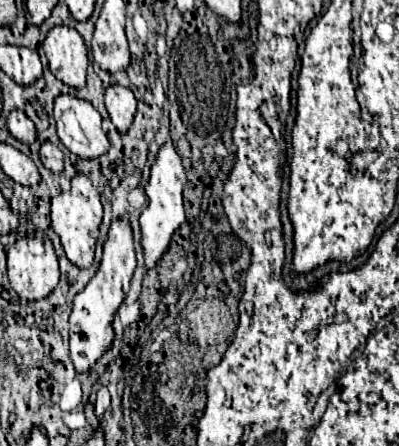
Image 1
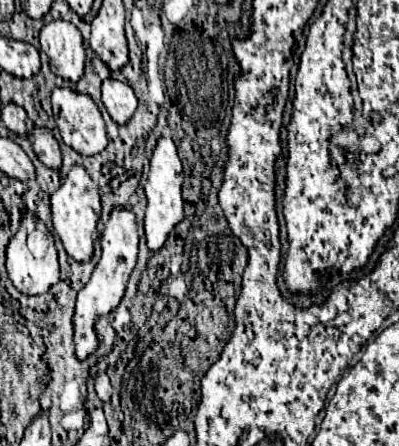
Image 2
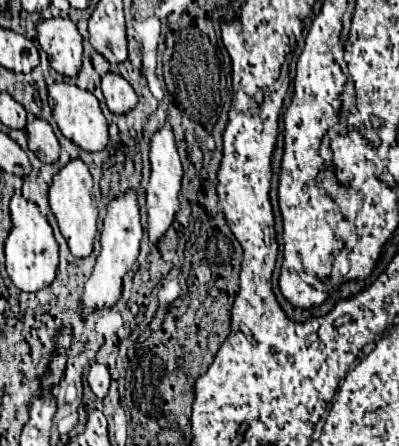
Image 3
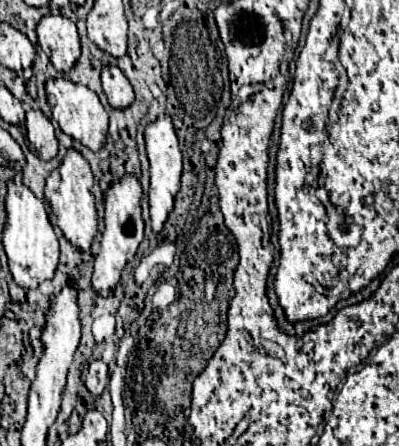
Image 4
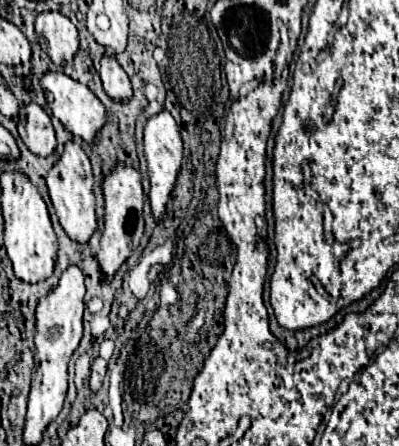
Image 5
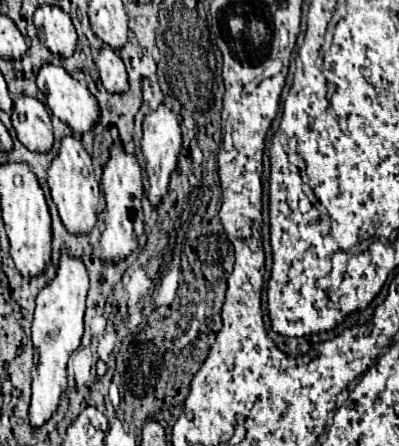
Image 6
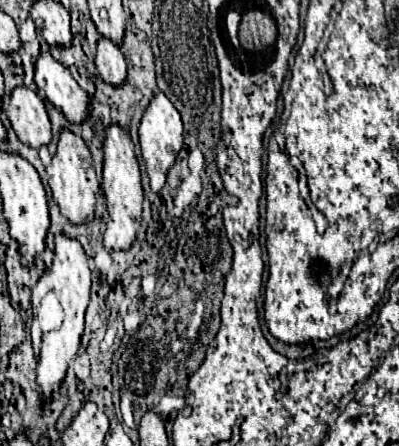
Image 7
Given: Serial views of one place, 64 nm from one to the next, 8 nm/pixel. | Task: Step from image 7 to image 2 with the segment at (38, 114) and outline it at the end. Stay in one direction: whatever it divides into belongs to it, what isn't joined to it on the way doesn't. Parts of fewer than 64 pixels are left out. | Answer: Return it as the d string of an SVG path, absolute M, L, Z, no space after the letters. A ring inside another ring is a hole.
M34 128L32 132L32 144L34 144L34 152L38 156L38 160L48 166L58 170L62 166L62 152L58 142L54 140L54 136L50 134L50 130L46 128Z

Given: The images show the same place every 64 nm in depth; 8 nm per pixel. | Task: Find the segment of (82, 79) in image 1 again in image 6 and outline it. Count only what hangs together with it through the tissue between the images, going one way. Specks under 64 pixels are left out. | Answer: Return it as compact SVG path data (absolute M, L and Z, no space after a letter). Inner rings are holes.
M42 6L34 14L40 42L56 56L68 58L76 50L76 28L66 12L58 6Z

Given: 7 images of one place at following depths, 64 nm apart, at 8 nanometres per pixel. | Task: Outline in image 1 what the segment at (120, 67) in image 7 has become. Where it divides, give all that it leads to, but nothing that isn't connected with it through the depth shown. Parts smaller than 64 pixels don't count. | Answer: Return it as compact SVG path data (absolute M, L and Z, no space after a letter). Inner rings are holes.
M114 84L114 86L106 88L104 100L106 100L106 110L110 114L112 124L116 126L118 132L124 134L132 126L132 120L136 114L136 98L134 98L132 90L126 86Z

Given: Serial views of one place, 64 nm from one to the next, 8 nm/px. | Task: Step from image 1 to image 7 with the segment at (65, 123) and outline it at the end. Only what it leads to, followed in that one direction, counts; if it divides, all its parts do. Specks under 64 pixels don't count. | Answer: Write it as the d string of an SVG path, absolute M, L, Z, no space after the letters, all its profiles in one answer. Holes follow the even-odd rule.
M42 52L36 60L34 82L44 98L62 112L66 120L82 124L88 118L88 92L84 92L72 74L48 52Z

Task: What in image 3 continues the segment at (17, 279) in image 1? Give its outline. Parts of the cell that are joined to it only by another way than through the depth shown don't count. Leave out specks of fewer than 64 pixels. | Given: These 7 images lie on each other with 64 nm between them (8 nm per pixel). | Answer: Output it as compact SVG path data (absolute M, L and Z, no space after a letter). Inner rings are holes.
M16 192L10 200L10 214L14 220L14 228L6 240L6 272L14 286L18 286L20 290L38 292L56 278L58 242L52 234L48 220L40 214L38 206L24 200L20 192Z

